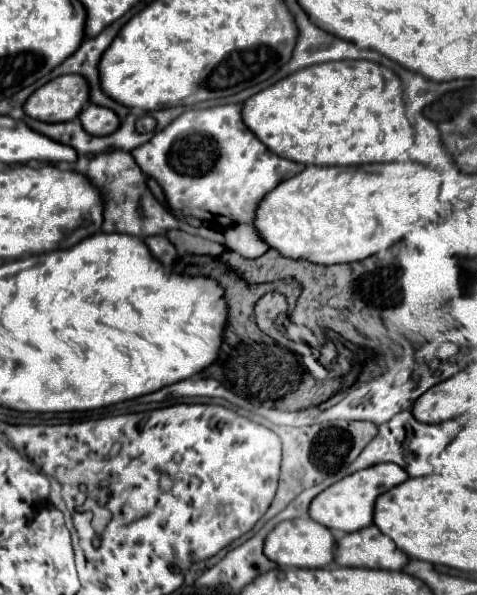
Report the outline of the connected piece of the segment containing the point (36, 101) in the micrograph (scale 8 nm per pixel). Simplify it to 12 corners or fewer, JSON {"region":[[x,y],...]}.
{"region":[[71,74],[37,88],[23,104],[33,120],[75,120],[87,82]]}

